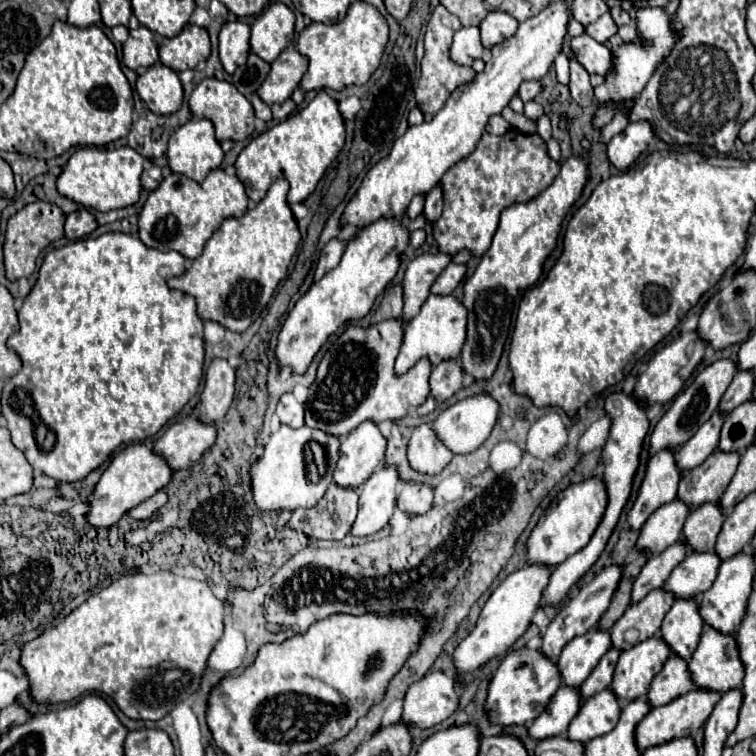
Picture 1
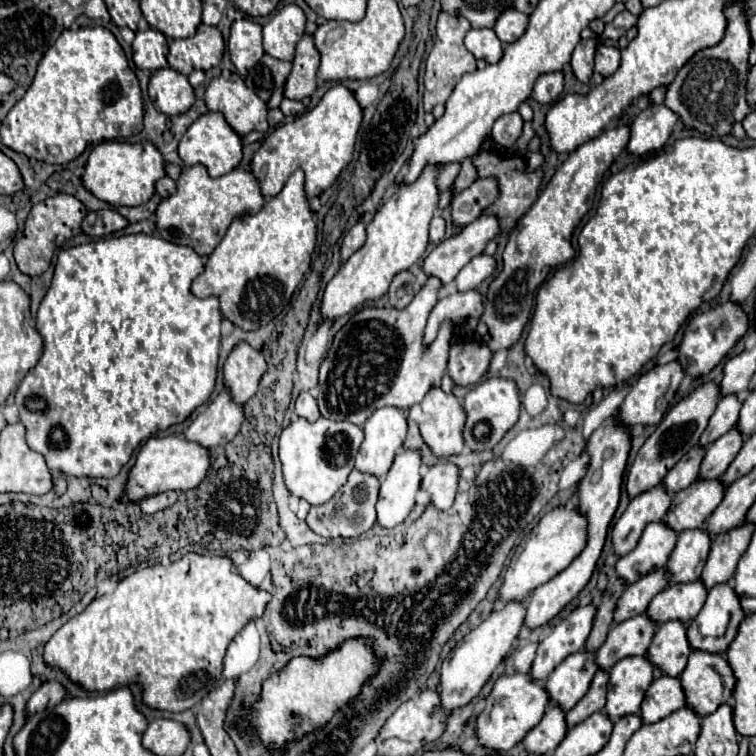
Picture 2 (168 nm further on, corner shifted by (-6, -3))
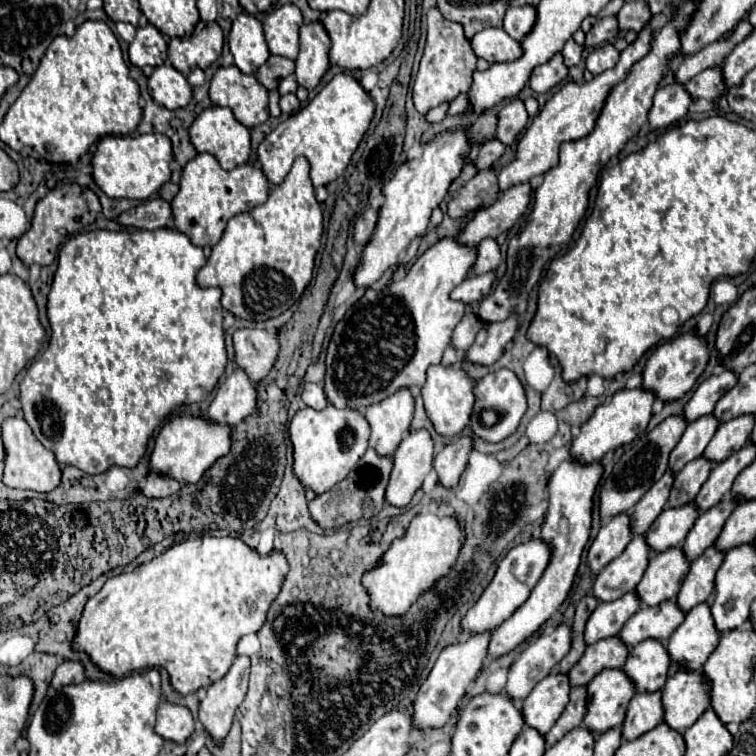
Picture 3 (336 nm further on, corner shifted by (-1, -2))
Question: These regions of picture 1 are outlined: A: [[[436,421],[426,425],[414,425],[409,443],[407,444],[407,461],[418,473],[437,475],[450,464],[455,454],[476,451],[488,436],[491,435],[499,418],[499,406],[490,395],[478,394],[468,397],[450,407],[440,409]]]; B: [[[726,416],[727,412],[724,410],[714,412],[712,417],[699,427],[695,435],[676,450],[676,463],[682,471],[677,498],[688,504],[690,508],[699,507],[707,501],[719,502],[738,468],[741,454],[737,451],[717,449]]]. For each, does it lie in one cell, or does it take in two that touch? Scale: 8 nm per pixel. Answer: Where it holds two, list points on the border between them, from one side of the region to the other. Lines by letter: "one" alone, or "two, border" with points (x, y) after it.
A: two, border (430, 422), (430, 428), (435, 438), (454, 454)
B: two, border (716, 449), (700, 464), (682, 472)

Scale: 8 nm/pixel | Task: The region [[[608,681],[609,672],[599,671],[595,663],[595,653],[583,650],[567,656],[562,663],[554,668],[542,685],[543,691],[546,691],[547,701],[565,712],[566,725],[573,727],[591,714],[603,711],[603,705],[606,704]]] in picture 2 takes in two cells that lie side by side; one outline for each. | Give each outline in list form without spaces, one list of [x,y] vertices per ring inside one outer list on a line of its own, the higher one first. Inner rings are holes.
[[[583,650],[570,654],[542,684],[547,701],[567,713],[586,695],[596,671],[595,653]]]
[[[596,671],[586,695],[566,713],[566,725],[568,727],[576,726],[591,714],[603,711],[603,705],[606,704],[608,681],[609,672]]]

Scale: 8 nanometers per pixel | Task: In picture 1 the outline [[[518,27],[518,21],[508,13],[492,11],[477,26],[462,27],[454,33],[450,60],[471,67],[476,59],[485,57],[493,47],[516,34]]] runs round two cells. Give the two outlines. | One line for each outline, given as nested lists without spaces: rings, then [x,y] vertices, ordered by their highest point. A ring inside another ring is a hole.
[[[492,11],[486,14],[486,17],[477,26],[479,27],[482,46],[488,54],[493,47],[516,34],[519,24],[508,13]]]
[[[478,26],[462,27],[454,33],[449,46],[450,60],[457,65],[471,67],[476,59],[485,57]]]

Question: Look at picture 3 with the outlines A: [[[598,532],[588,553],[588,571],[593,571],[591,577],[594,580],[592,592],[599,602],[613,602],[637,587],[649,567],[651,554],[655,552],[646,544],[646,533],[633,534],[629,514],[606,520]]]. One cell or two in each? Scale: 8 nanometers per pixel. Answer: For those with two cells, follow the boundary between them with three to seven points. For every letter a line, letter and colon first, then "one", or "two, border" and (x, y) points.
A: two, border (634, 534), (624, 549), (593, 577)

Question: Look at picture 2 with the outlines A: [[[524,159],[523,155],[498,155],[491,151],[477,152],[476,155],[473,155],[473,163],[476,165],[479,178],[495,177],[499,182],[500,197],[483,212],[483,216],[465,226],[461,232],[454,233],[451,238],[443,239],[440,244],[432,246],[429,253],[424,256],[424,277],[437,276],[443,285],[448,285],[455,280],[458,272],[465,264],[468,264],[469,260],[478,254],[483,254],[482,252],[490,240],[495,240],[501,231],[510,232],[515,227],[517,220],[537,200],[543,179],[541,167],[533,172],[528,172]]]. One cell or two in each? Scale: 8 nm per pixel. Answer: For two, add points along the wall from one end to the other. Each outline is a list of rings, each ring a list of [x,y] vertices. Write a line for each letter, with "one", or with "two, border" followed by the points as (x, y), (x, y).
A: two, border (483, 215), (492, 213), (498, 219), (501, 230)

